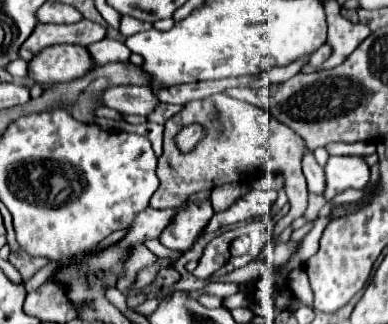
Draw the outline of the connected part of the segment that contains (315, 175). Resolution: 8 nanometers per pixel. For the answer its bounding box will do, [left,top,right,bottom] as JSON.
[303,150,325,194]

